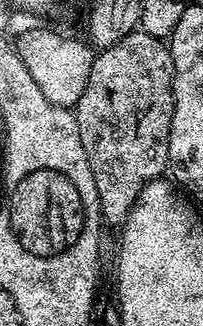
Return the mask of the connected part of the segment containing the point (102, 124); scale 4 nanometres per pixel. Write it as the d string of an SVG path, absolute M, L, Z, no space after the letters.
M141 30L130 32L111 48L101 49L92 62L84 94L76 105L78 129L84 142L86 157L96 182L98 201L102 207L102 219L107 225L121 226L132 210L140 190L148 182L159 179L171 163L170 131L174 113L174 63L166 40L152 38Z

